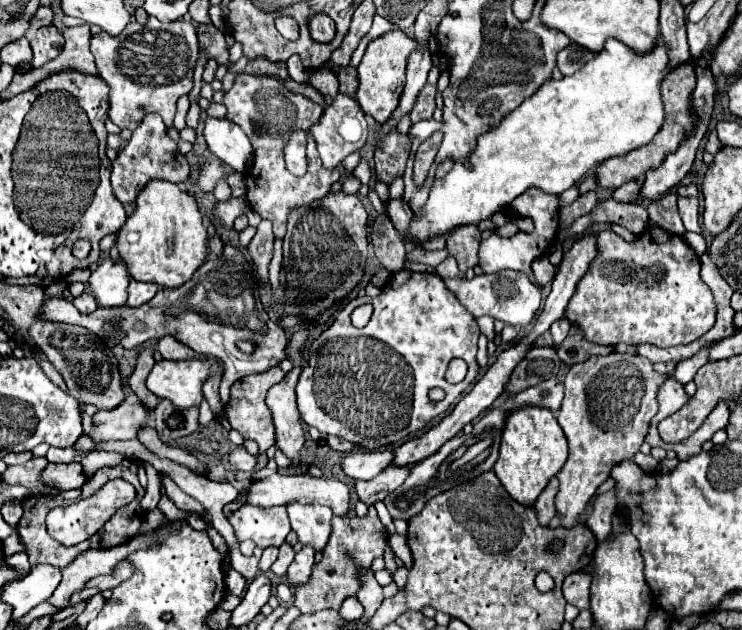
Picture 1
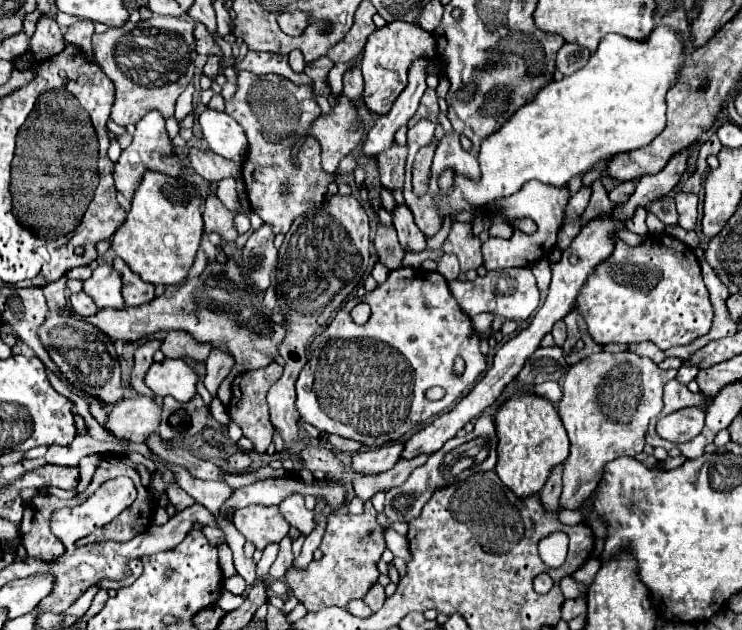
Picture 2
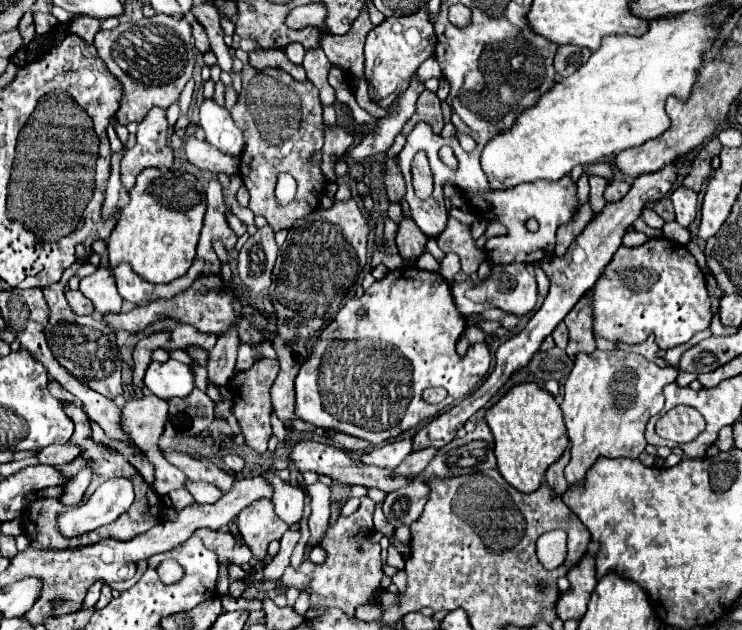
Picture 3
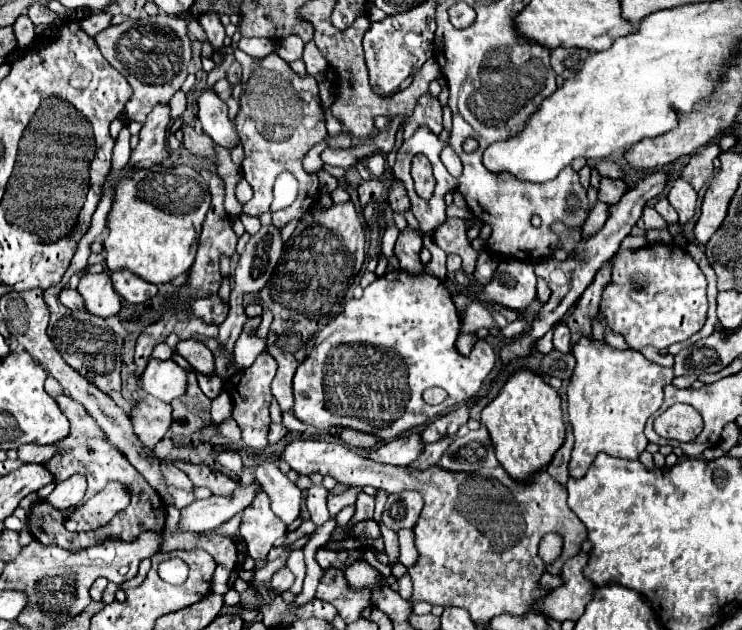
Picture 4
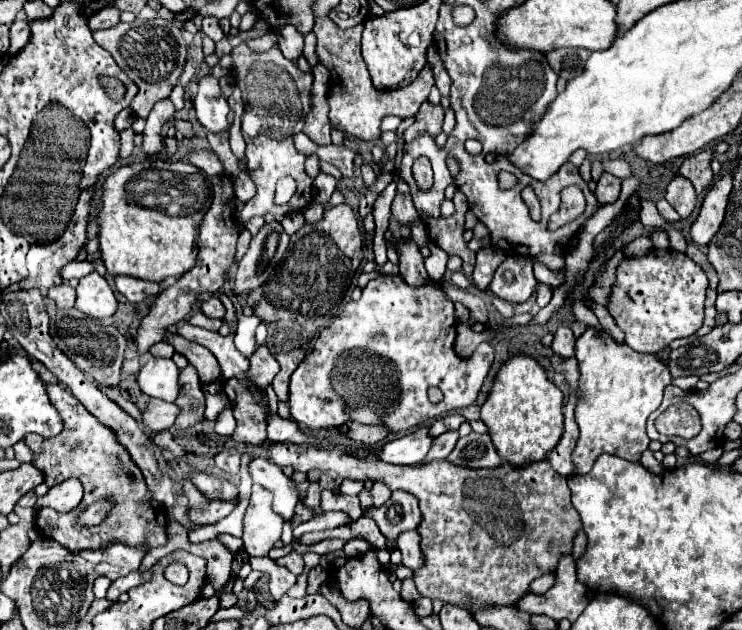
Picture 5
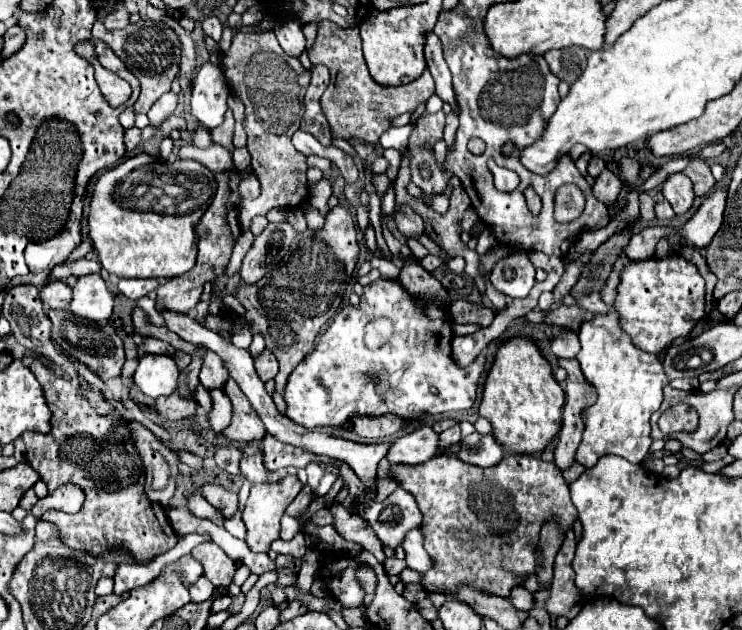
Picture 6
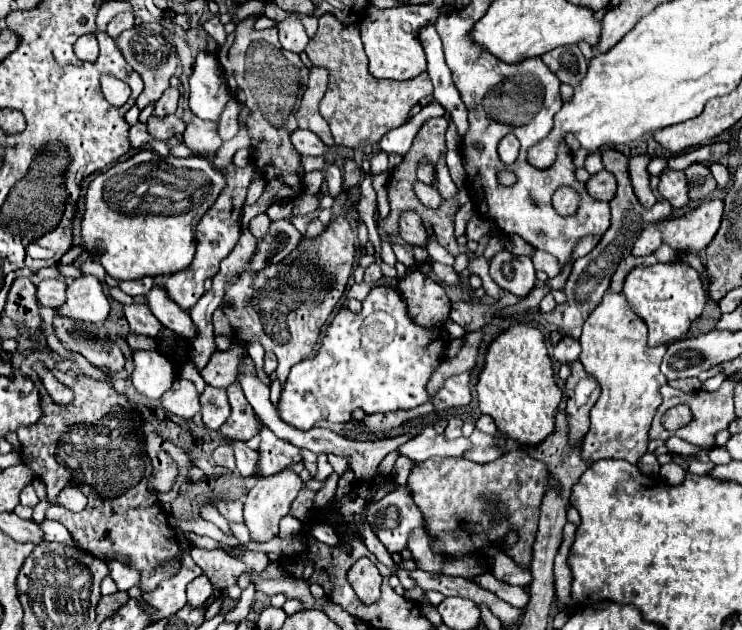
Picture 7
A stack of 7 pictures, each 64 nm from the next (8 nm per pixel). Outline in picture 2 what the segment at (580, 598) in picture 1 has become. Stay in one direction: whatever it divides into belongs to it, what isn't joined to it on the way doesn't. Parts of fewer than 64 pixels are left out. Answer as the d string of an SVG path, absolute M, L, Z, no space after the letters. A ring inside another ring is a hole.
M566 576L566 578L562 578L562 584L560 584L560 588L562 588L562 594L564 594L564 598L570 598L570 600L576 600L576 598L584 596L584 594L586 594L586 590L588 590L588 588L586 588L582 582L574 580L572 576Z

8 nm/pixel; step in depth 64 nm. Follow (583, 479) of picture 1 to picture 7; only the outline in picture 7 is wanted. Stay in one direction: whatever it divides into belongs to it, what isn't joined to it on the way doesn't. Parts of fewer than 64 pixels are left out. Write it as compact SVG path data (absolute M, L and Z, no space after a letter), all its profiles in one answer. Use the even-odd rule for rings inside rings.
M606 292L602 304L588 316L580 336L580 362L584 370L600 384L600 398L590 410L590 430L582 440L582 460L622 458L636 464L648 450L648 430L654 412L662 404L660 386L668 384L660 372L666 346L646 348L646 324L630 312L626 298L618 292Z

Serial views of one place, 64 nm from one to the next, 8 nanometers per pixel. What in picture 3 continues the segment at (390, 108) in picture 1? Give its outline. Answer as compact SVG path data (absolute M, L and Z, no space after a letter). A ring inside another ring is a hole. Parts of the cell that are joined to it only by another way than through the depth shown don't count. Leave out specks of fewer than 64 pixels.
M422 8L420 12L404 18L386 18L380 26L376 26L366 38L366 62L364 62L364 78L369 84L369 96L382 108L388 108L394 98L404 92L410 84L410 76L418 70L418 66L434 56L436 36L434 26L428 22L428 12Z

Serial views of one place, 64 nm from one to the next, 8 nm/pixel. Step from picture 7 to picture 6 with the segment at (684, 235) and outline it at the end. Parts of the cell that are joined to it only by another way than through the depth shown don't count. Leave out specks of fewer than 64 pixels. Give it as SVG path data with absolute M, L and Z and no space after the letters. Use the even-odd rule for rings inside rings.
M726 188L714 190L698 208L698 212L680 228L676 230L682 240L694 248L706 248L718 228L722 226L722 216L724 216L724 206L726 206ZM652 226L652 228L644 228L642 232L634 234L628 242L628 246L624 248L626 250L626 256L630 260L648 260L650 256L654 256L654 248L656 248L656 242L662 238L662 236L670 236L672 228L660 228L660 226Z

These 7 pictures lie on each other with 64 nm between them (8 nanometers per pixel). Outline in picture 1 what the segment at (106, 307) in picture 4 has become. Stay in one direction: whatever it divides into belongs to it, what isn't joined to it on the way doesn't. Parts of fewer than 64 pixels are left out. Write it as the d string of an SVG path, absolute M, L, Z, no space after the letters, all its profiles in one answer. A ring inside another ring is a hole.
M106 258L90 276L90 290L100 306L124 306L128 300L128 268L124 260L112 262Z

